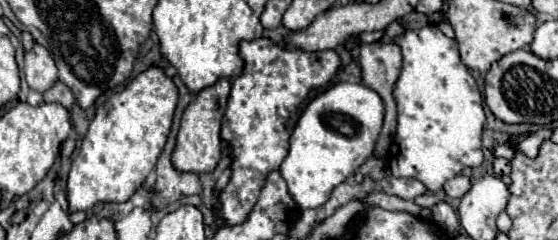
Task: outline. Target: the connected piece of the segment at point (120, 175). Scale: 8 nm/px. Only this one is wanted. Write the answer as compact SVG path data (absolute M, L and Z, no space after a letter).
M154 67L140 73L124 91L114 93L96 109L80 153L72 159L68 173L66 199L70 213L88 211L96 203L124 203L142 187L156 165L160 149L164 149L176 101L178 91L172 79Z

